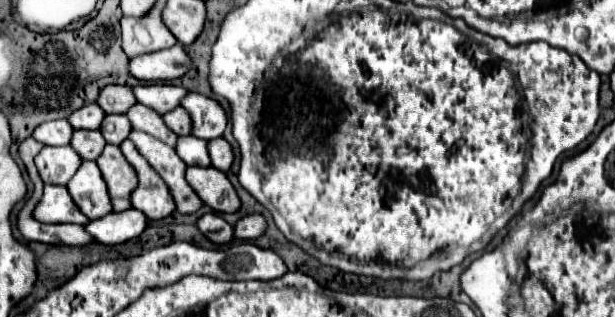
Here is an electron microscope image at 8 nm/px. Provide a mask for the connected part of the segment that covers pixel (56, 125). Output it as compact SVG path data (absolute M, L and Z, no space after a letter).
M58 119L38 125L32 137L42 141L44 145L68 145L72 139L72 131L74 127L70 127L68 119Z

